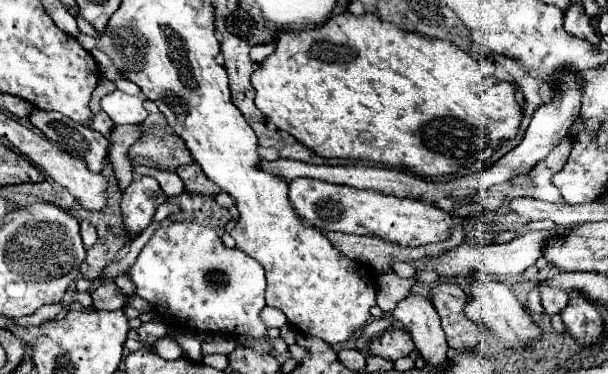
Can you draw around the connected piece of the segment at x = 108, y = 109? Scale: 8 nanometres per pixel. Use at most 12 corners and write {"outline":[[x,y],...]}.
{"outline":[[120,90],[100,104],[116,126],[142,124],[144,98]]}

